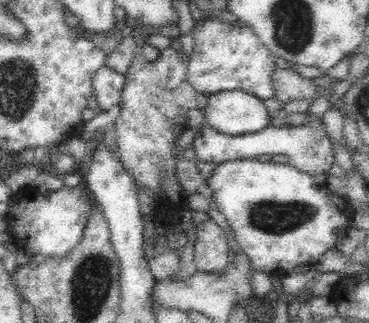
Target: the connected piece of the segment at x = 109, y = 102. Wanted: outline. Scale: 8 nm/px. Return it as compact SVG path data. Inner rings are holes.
M98 69L93 76L93 95L98 102L100 112L104 112L118 104L121 100L121 92L125 82L125 73L114 69Z

